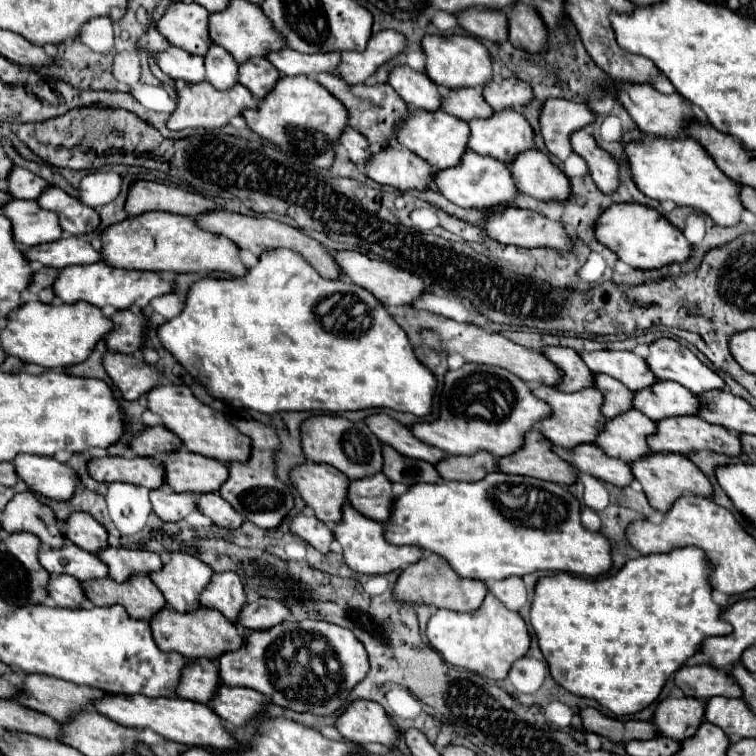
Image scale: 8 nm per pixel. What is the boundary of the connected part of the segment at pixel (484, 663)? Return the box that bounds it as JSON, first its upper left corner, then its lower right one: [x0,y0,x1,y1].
[426,593,530,681]

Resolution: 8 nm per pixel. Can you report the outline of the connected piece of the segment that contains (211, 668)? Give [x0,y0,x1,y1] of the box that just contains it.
[176,659,218,703]

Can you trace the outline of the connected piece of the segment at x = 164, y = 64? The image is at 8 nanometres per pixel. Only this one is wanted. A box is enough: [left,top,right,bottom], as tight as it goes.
[156,47,204,83]

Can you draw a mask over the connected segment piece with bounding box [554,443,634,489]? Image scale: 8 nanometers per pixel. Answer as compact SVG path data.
M586 443L586 445L578 445L574 449L560 449L554 447L554 451L566 459L570 465L574 465L580 473L588 473L600 481L612 483L620 489L628 487L634 481L632 469L630 465L622 463L620 459L608 457L598 445L594 443Z

